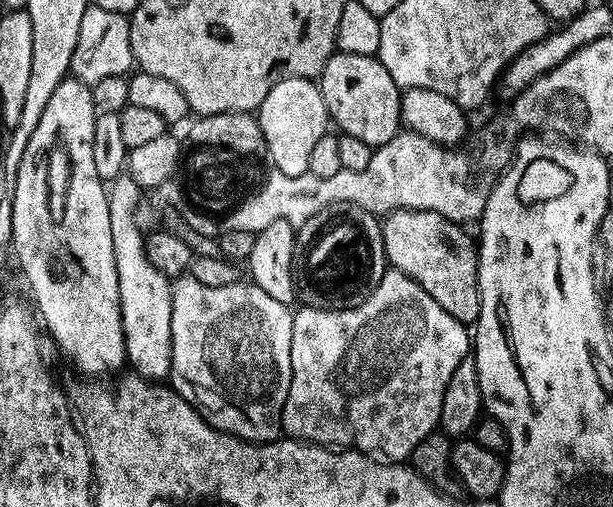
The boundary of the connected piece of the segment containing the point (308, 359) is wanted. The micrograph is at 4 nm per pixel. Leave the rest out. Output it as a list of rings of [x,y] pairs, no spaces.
[[[394,267],[385,271],[379,286],[375,286],[373,293],[359,306],[343,310],[308,306],[301,306],[298,309],[293,312],[291,330],[291,386],[287,390],[287,402],[281,411],[281,427],[284,435],[311,444],[331,445],[337,450],[356,450],[366,454],[376,454],[389,462],[408,461],[413,455],[415,446],[419,446],[419,442],[440,425],[443,394],[447,390],[447,382],[451,382],[451,374],[455,374],[459,362],[463,362],[463,358],[471,352],[470,329],[455,318],[451,318],[451,314],[447,314],[447,310],[443,310],[443,306],[439,306],[439,302],[435,302],[435,298],[431,298],[431,294],[427,294],[423,286],[419,286],[419,282],[415,282]]]

